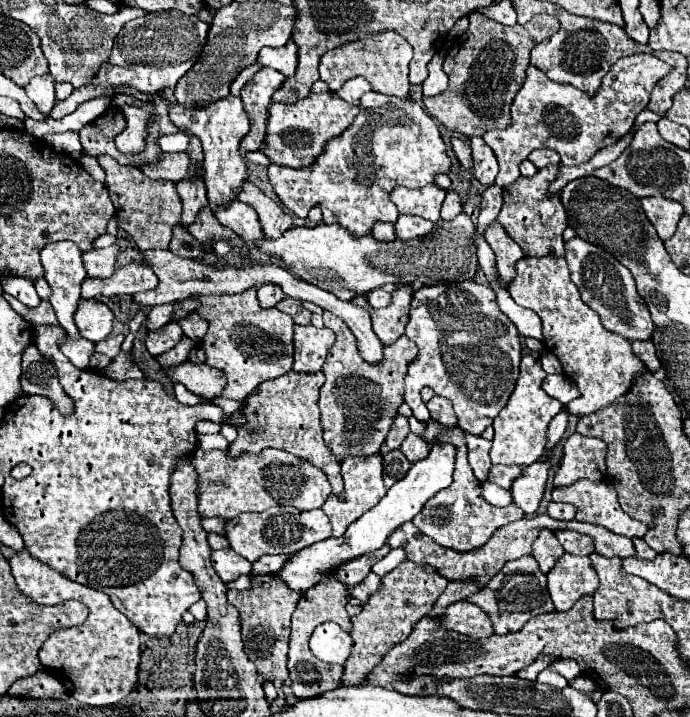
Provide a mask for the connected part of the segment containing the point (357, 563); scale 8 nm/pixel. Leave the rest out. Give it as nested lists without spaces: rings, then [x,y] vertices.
[[[385,544],[385,546],[383,546],[381,550],[377,550],[377,552],[365,554],[363,558],[357,558],[357,560],[353,560],[353,562],[343,564],[343,568],[339,568],[339,572],[333,574],[333,576],[335,576],[337,580],[341,580],[347,588],[353,588],[353,586],[357,586],[357,584],[371,572],[371,566],[373,566],[377,560],[381,560],[387,552],[389,552],[389,546]]]

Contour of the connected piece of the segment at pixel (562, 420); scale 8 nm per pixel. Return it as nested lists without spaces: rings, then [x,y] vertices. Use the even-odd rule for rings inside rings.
[[[561,410],[549,424],[549,442],[547,442],[547,450],[555,448],[557,442],[563,438],[563,432],[567,428],[567,422],[569,422],[569,414],[565,410]]]

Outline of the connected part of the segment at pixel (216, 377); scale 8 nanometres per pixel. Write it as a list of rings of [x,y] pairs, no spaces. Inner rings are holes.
[[[183,362],[167,372],[173,380],[179,380],[185,384],[187,390],[193,394],[205,398],[205,400],[215,400],[223,394],[225,388],[225,376],[223,372],[207,366],[207,364],[191,364]]]

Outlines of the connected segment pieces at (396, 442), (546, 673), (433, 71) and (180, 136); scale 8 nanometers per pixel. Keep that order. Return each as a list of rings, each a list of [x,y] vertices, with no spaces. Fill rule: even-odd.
[[[397,414],[393,426],[391,426],[389,434],[387,434],[387,448],[389,448],[389,450],[397,450],[397,448],[401,446],[401,440],[403,440],[407,434],[409,434],[409,422],[407,422],[405,416]]]
[[[545,668],[543,672],[539,672],[537,682],[541,682],[541,684],[549,684],[549,686],[553,686],[553,688],[565,688],[565,686],[569,684],[563,676],[559,676],[559,674],[557,674],[555,670],[551,670],[551,668]]]
[[[434,55],[427,65],[429,74],[423,82],[423,96],[441,94],[447,88],[447,74],[443,71],[445,55]]]
[[[185,132],[165,134],[165,136],[159,136],[157,144],[163,152],[185,152],[185,148],[189,144],[189,136]]]

